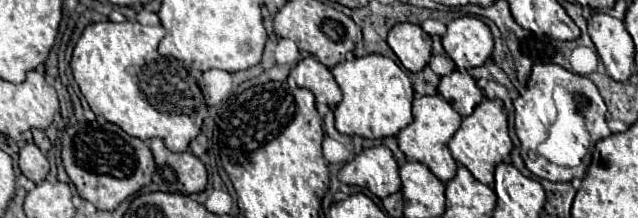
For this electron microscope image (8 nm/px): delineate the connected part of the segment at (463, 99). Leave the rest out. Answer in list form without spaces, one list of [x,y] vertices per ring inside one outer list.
[[[453,72],[443,76],[439,82],[439,94],[465,118],[473,112],[473,108],[483,100],[483,90],[469,74]]]

